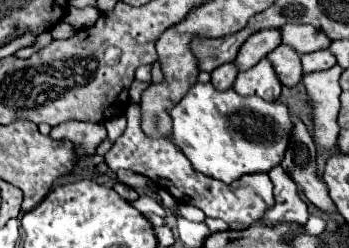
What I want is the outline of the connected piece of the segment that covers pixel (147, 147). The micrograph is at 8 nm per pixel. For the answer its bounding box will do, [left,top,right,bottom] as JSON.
[105,103,275,225]

